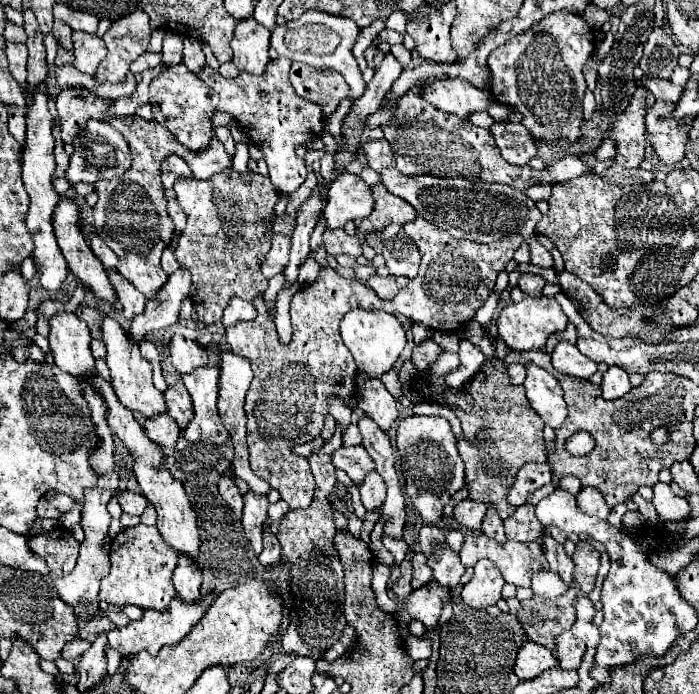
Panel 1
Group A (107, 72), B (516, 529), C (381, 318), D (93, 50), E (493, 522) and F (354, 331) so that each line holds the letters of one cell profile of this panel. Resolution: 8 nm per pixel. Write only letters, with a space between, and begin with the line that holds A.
A
B
C F
D
E

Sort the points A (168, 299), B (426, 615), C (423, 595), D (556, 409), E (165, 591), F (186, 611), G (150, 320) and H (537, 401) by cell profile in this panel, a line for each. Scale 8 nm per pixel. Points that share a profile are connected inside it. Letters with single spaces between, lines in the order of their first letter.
A G
B C
D H
E
F

